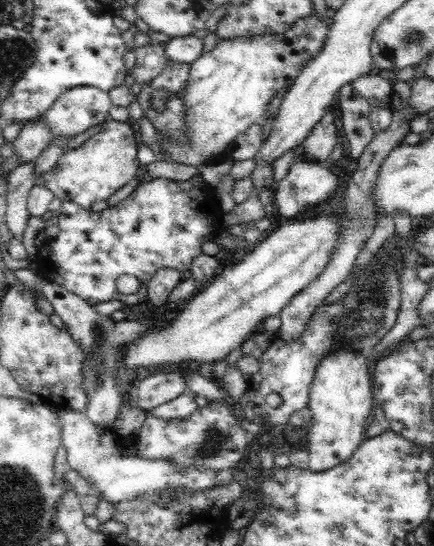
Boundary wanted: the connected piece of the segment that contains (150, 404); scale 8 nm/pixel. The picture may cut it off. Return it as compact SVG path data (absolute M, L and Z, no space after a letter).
M156 371L140 379L137 391L137 405L148 412L158 405L176 399L180 393L187 390L182 374Z

